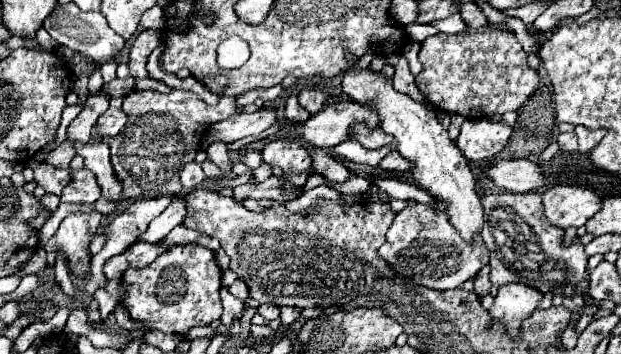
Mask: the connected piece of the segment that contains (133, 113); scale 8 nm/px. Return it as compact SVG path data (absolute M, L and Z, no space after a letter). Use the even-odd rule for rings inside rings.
M134 89L124 97L122 111L128 113L124 129L116 137L102 137L102 141L112 151L112 165L116 175L124 181L126 199L180 193L182 185L178 171L182 171L182 165L194 161L206 129L212 123L240 113L236 97L220 97L220 103L210 107L198 99L196 93L186 89L174 89L170 95Z

